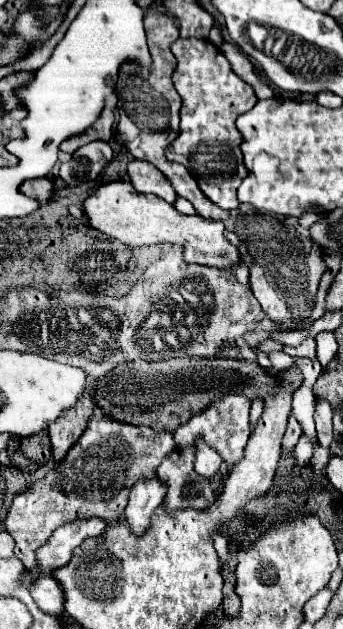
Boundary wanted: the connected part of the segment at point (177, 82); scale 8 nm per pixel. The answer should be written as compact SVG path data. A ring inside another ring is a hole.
M178 38L172 44L172 54L178 60L172 80L182 98L182 110L180 110L180 134L166 148L166 158L186 166L194 174L200 190L214 204L218 204L224 210L238 208L240 202L236 198L236 190L240 182L246 178L246 168L240 152L242 136L236 130L234 122L240 114L248 112L258 102L254 88L234 74L230 62L224 58L220 48L216 48L210 40Z

